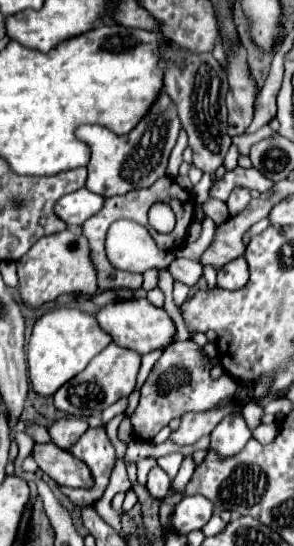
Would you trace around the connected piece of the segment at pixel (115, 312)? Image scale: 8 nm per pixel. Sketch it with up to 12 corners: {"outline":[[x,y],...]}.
{"outline":[[149,300],[97,310],[101,330],[139,354],[173,342],[175,322]]}

